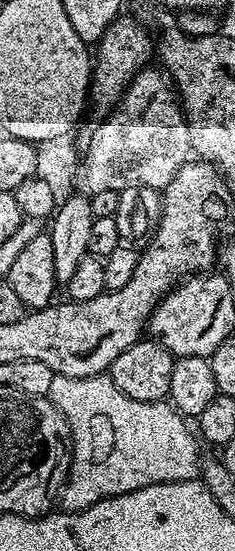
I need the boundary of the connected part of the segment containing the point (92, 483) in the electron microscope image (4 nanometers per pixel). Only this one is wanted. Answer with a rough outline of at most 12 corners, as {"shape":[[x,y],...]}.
{"shape":[[110,373],[57,374],[71,429],[64,511],[190,482],[200,443]]}

